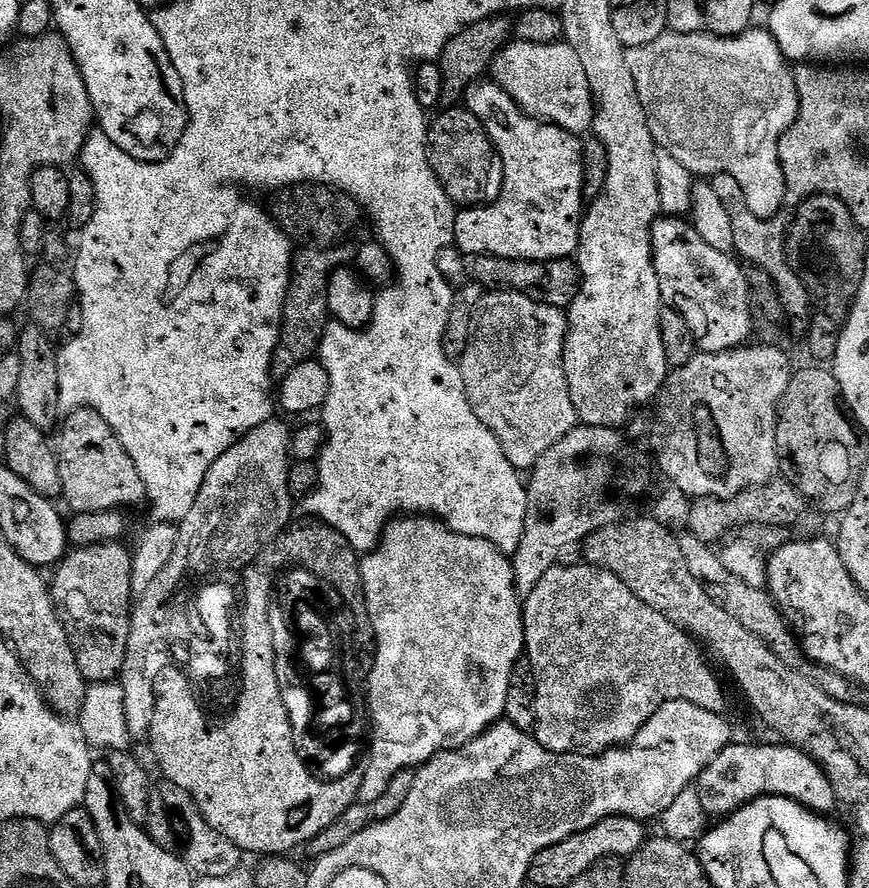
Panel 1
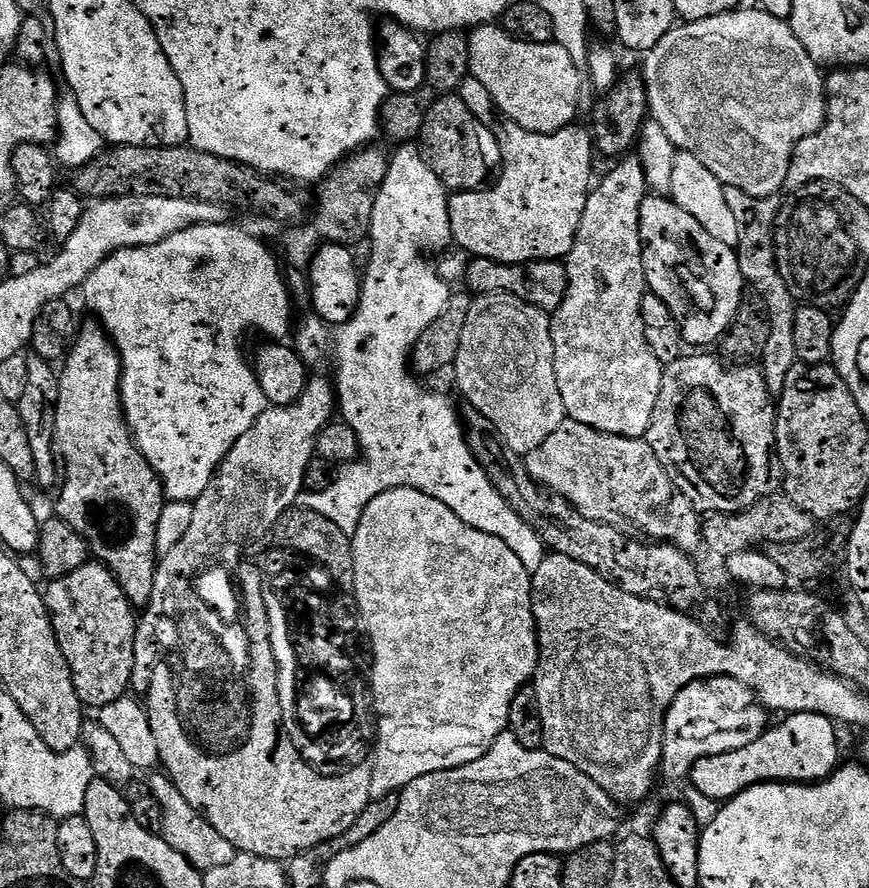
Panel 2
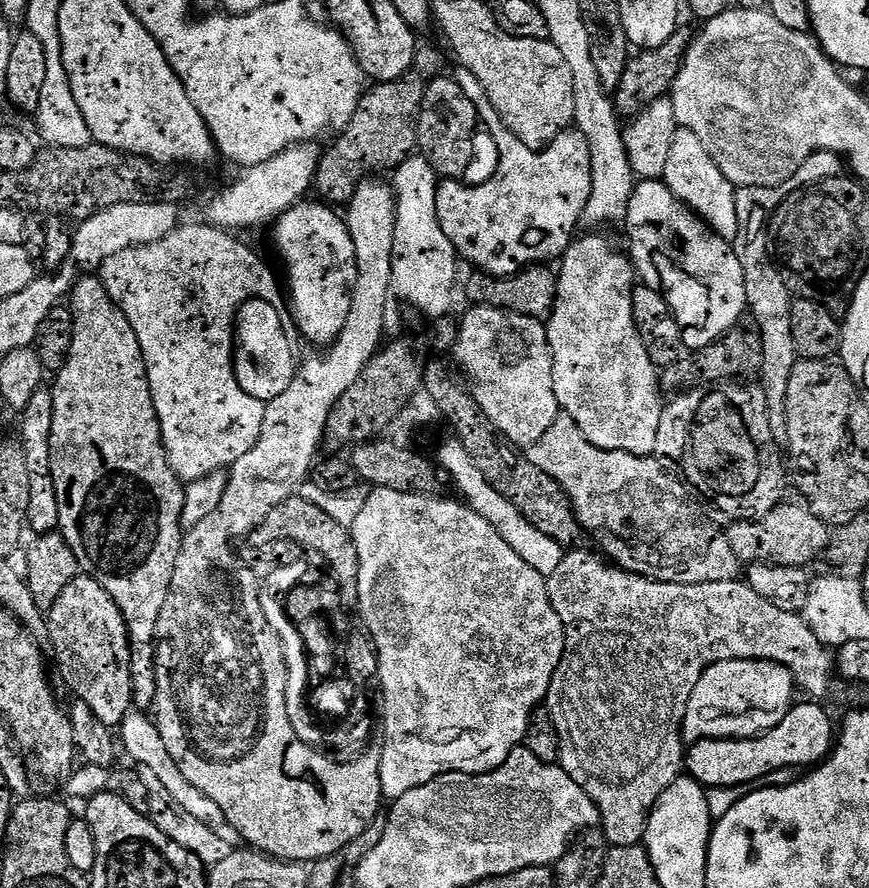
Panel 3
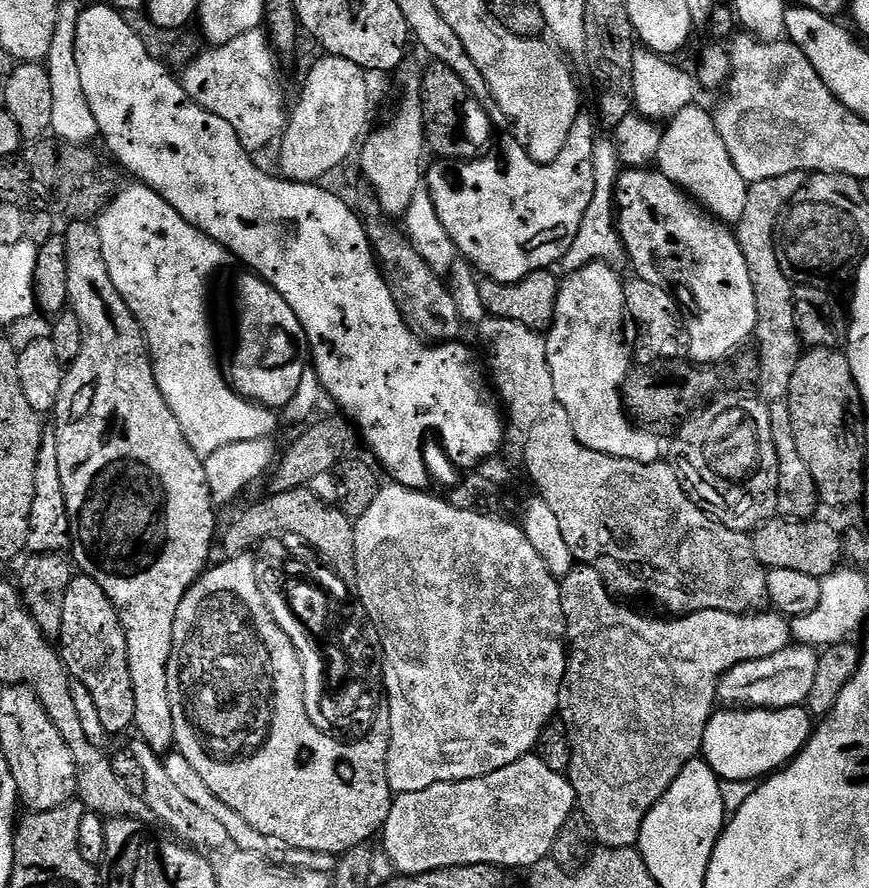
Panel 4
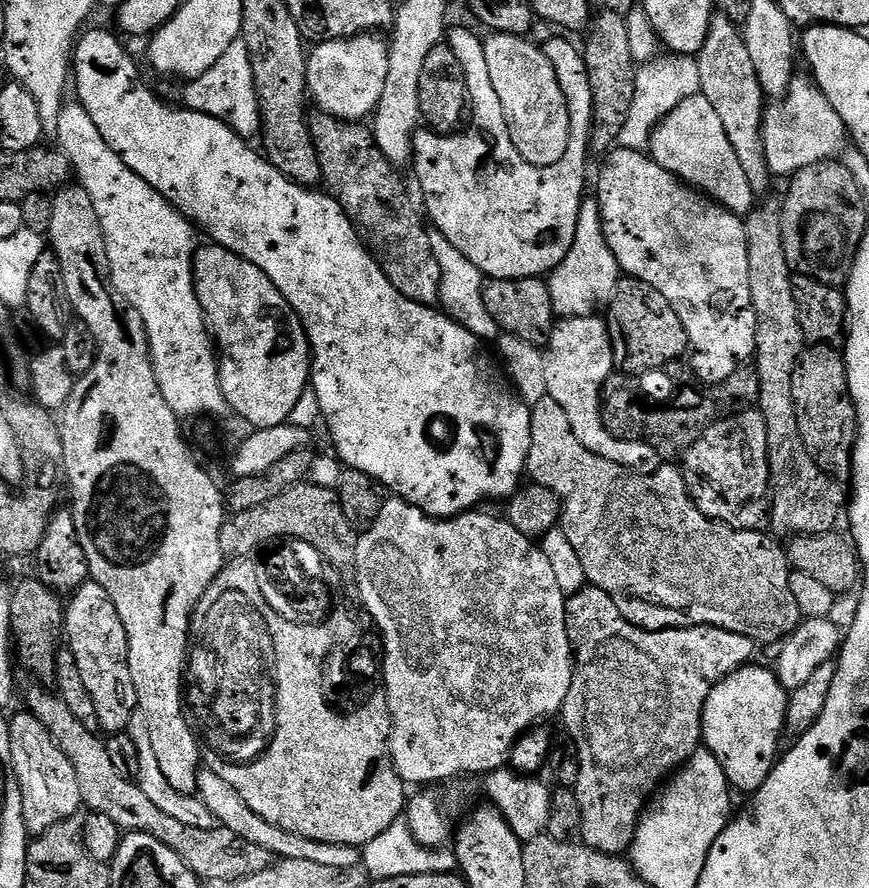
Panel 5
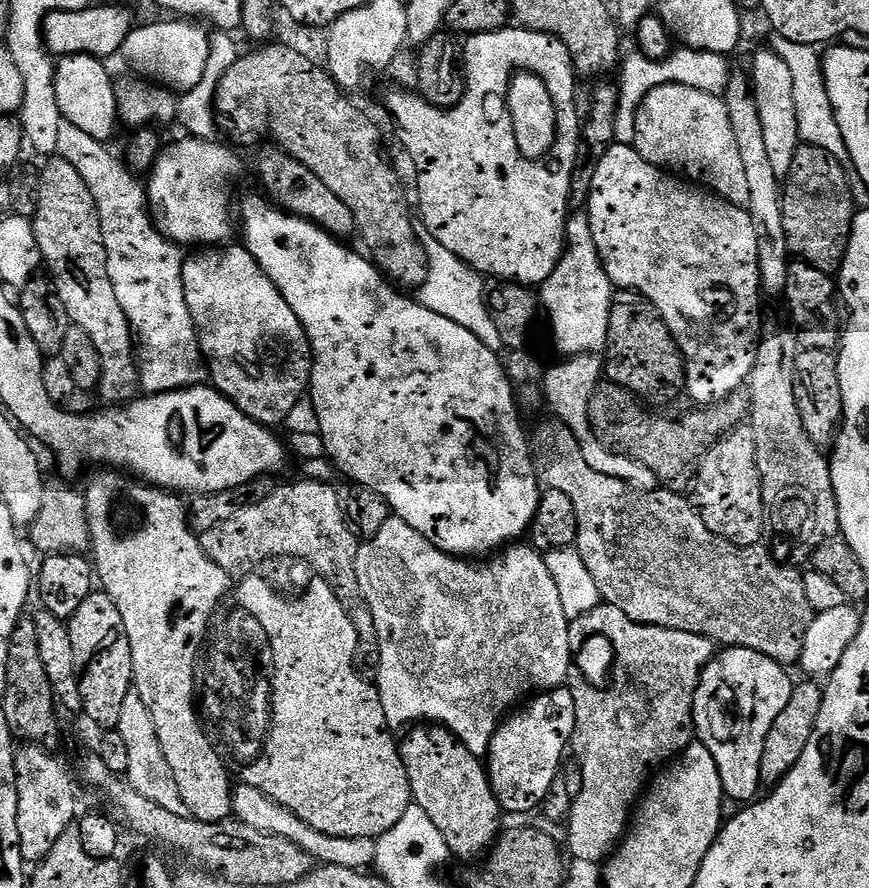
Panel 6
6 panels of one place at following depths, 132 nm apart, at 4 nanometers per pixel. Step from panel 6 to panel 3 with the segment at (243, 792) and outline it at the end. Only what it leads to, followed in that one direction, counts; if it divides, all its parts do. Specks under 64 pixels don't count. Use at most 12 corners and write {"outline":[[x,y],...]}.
{"outline":[[147,711],[118,729],[133,765],[147,766],[182,810],[222,836],[232,826],[214,798],[190,786]]}

